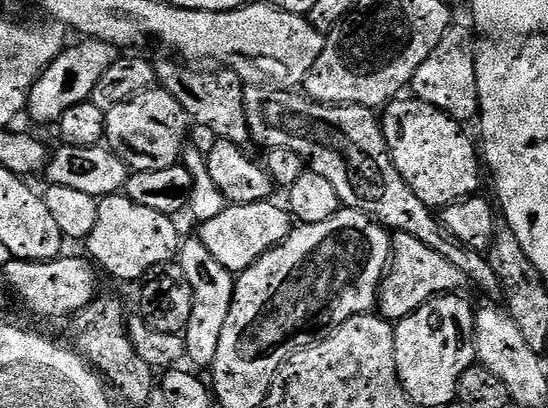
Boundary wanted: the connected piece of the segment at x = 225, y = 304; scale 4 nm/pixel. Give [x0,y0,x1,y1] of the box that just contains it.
[179,235,235,367]

